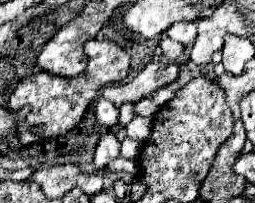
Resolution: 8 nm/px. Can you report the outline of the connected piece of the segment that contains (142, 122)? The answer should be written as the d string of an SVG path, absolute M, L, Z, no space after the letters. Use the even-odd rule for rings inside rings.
M135 117L125 129L127 129L127 137L135 139L135 141L145 141L151 135L151 119L143 119L143 117Z

